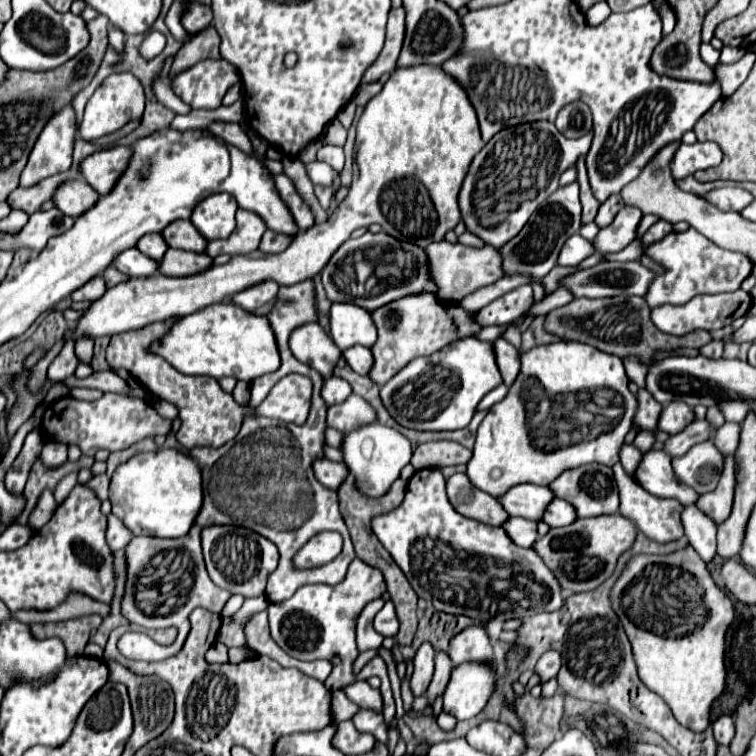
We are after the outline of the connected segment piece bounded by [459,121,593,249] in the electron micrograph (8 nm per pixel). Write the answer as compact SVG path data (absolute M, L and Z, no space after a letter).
M549 121L501 129L477 153L463 181L459 209L467 229L487 245L501 249L523 229L531 213L559 187L561 173L569 169L579 155L587 153L591 139L593 131L579 139L567 139Z

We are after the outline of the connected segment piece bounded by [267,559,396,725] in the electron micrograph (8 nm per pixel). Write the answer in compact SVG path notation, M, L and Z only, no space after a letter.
M355 559L349 565L345 581L339 585L303 585L295 591L293 597L281 603L269 603L269 629L273 641L291 657L303 659L303 661L315 661L315 659L329 659L335 661L329 675L329 682L324 685L331 691L339 689L357 680L367 680L371 676L377 676L381 680L381 696L383 701L383 717L388 725L396 715L396 704L393 697L387 666L384 660L376 655L358 674L353 673L353 661L359 655L355 645L355 625L359 611L373 601L379 599L387 591L383 573L375 567L367 567L361 559Z

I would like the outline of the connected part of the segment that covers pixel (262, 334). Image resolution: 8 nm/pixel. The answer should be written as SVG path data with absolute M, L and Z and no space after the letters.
M215 303L177 319L159 341L149 345L149 353L161 355L185 375L235 377L247 383L279 369L279 351L269 321L259 315L247 315L231 303Z

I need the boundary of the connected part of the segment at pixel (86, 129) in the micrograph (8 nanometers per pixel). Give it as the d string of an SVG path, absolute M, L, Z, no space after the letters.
M115 71L97 87L97 91L87 101L85 115L79 125L79 137L85 141L93 141L103 135L115 133L117 129L125 127L131 119L141 117L143 109L145 109L145 95L141 81L129 71Z

